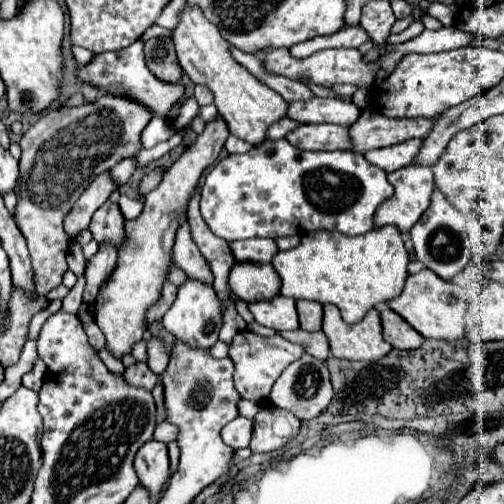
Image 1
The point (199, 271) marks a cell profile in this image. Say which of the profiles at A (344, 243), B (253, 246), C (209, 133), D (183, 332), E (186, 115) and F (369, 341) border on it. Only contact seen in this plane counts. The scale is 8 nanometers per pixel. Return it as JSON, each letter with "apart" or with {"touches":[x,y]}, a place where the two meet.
{"A":"apart","B":"apart","C":{"touches":[175,241]},"D":{"touches":[199,281]},"E":"apart","F":"apart"}

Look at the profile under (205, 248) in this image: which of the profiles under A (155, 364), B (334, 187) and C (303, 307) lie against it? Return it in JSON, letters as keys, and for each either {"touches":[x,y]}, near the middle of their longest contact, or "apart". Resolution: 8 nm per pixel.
{"A":"apart","B":{"touches":[206,222]},"C":"apart"}

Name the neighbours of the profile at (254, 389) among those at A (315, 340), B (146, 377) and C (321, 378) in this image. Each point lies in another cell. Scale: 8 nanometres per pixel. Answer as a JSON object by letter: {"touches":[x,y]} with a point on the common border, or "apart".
{"A":{"touches":[293,342]},"B":"apart","C":{"touches":[279,377]}}

